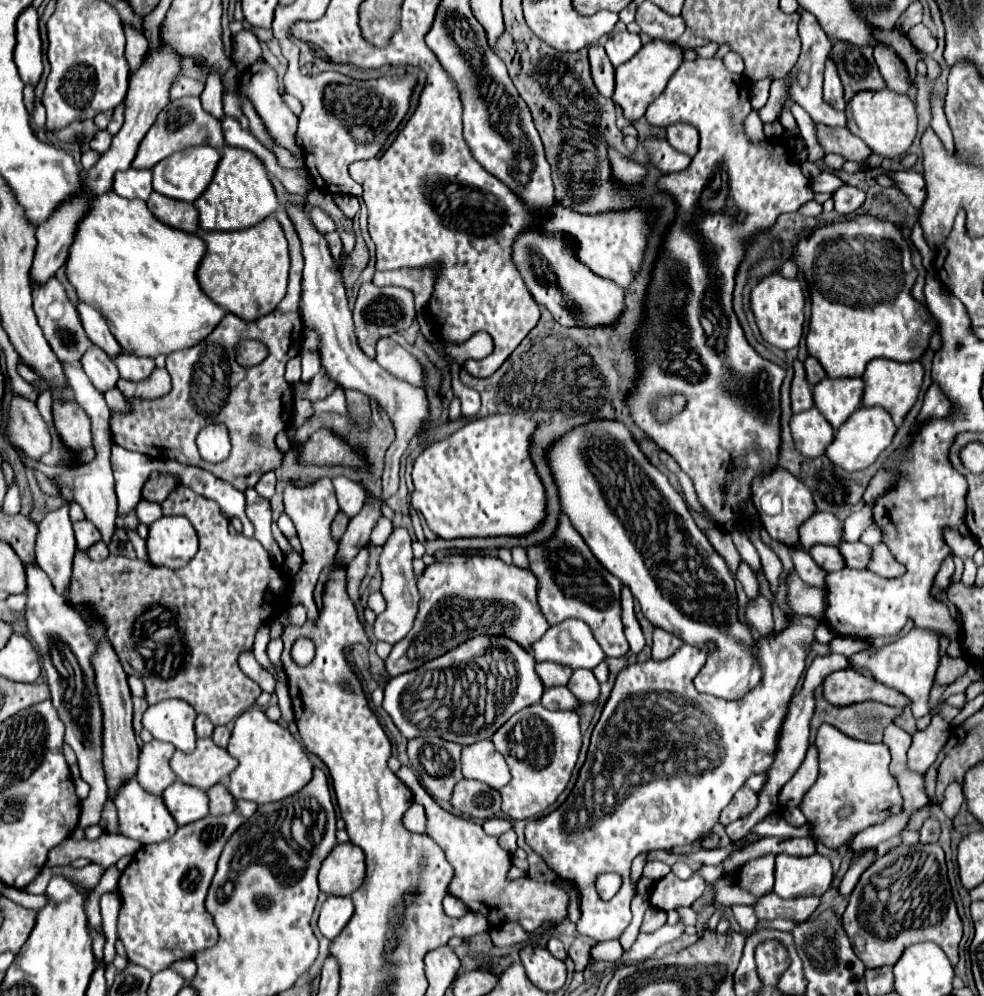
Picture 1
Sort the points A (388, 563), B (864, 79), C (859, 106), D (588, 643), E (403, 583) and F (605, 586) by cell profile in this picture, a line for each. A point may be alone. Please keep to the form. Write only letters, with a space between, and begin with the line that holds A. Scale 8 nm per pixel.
A E
B
C
D
F

